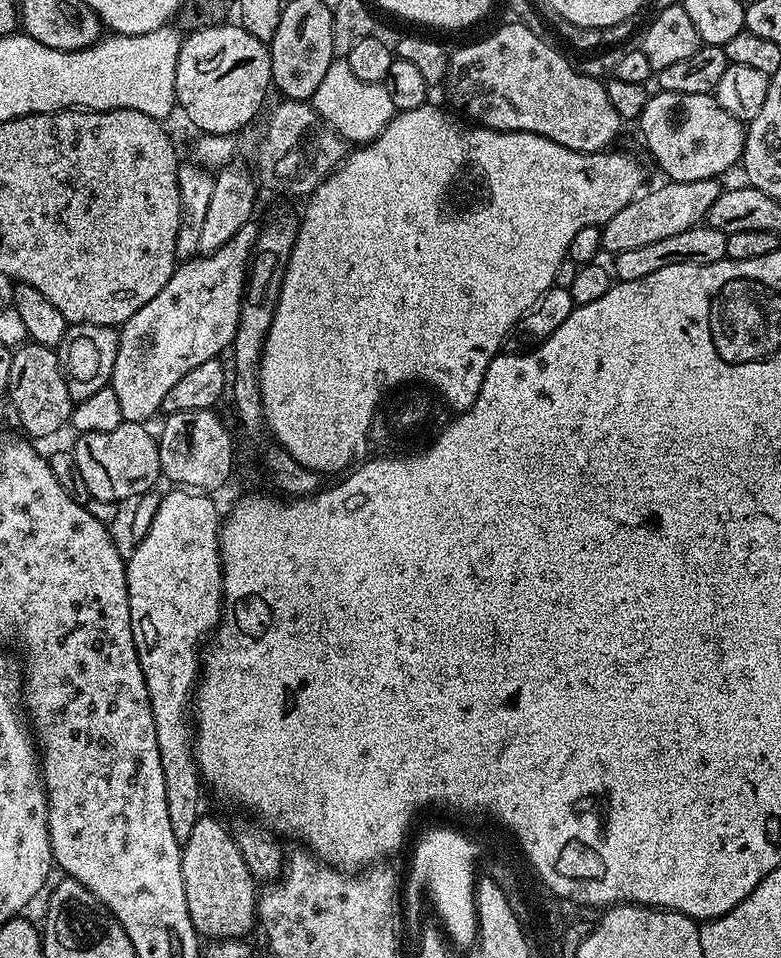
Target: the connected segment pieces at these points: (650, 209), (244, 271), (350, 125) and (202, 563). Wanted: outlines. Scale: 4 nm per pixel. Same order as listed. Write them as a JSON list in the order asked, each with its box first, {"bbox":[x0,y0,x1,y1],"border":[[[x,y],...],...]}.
[{"bbox":[602,178,722,254],"border":[[[716,178],[694,182],[673,180],[664,182],[661,188],[649,187],[636,199],[622,206],[622,210],[618,210],[618,214],[614,214],[610,222],[602,225],[603,251],[615,254],[622,250],[634,250],[638,246],[646,246],[649,242],[658,242],[662,238],[682,234],[682,230],[696,227],[707,217],[710,206],[714,206],[714,201],[718,199],[722,190],[720,183]]]},{"bbox":[111,222,258,424],"border":[[[249,222],[218,250],[197,255],[191,260],[177,263],[170,282],[138,314],[134,314],[125,324],[119,325],[120,341],[114,358],[111,388],[122,409],[122,418],[135,424],[144,424],[152,415],[157,415],[162,406],[162,398],[170,394],[170,389],[181,378],[186,378],[194,366],[210,362],[232,347],[232,339],[238,330],[240,299],[244,297],[244,281],[248,278],[248,262],[252,258],[252,248],[256,245],[258,228]]]},{"bbox":[310,58,397,146],"border":[[[344,58],[337,59],[330,70],[326,70],[326,78],[322,78],[310,103],[328,127],[333,128],[345,142],[352,143],[353,140],[356,146],[373,140],[397,113],[394,102],[390,102],[387,87],[384,84],[362,82],[362,78],[357,78]]]},{"bbox":[126,486,224,846],"border":[[[183,486],[177,487],[176,492],[163,493],[160,496],[160,505],[156,507],[154,518],[150,522],[150,530],[141,540],[135,541],[136,549],[126,560],[128,569],[128,601],[130,602],[130,630],[134,634],[134,646],[138,654],[138,666],[142,666],[142,674],[146,678],[146,690],[150,698],[150,710],[154,714],[154,730],[158,734],[158,754],[162,758],[162,774],[166,778],[166,810],[170,814],[170,827],[174,830],[174,838],[181,846],[190,838],[190,830],[194,830],[194,822],[198,822],[202,815],[200,809],[200,788],[202,781],[200,771],[196,768],[196,758],[194,755],[194,740],[190,735],[190,705],[194,700],[194,693],[198,683],[200,669],[202,667],[202,641],[211,637],[216,631],[216,626],[220,622],[220,614],[224,603],[224,575],[220,565],[220,526],[222,523],[222,512],[216,509],[216,504],[211,500],[211,495],[200,490],[189,490]]]}]

